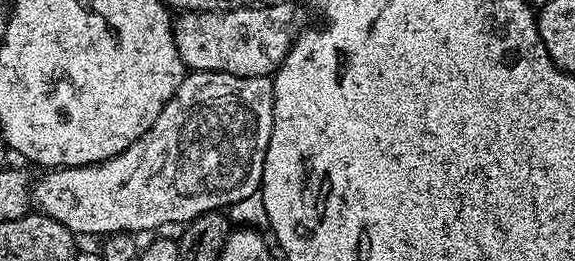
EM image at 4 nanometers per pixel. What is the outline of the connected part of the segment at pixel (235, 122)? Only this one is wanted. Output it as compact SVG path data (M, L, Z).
M188 71L183 77L181 86L165 102L161 114L157 114L157 122L147 131L133 146L129 146L121 154L113 158L103 160L99 164L87 164L84 168L56 168L42 173L43 177L34 181L31 198L36 208L42 215L53 218L61 222L61 226L70 229L71 232L83 236L106 237L112 233L151 232L154 228L163 228L166 224L186 225L188 222L196 220L201 214L206 212L217 212L227 210L230 204L239 204L242 200L247 200L251 195L260 191L263 182L263 167L265 166L265 150L269 146L269 138L273 134L273 86L271 76L234 76L224 72L196 72Z

